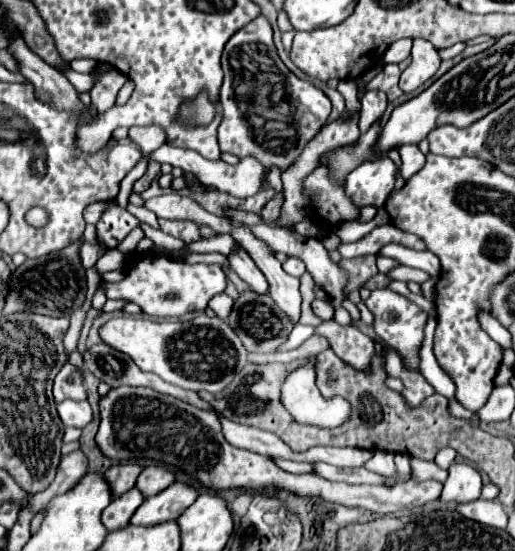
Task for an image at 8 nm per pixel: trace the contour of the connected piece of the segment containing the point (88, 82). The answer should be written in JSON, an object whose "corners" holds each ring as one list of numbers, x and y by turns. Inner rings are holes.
{"corners":[[68,69,68,73,64,73,64,75,76,87,76,91,90,91,94,87,94,81,96,81,96,77,84,75,84,73,76,73,72,69]]}

